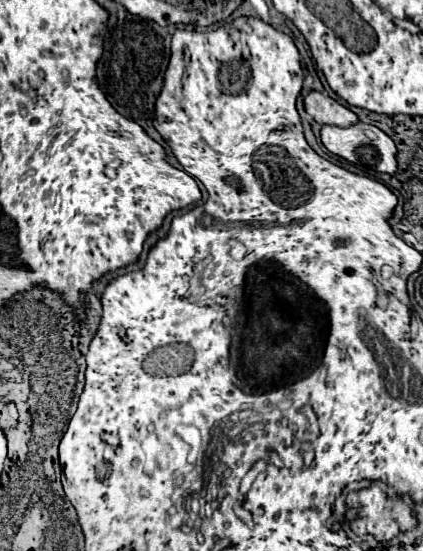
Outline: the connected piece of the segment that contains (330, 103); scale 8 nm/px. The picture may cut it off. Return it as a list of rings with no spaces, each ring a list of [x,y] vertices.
[[[309,92],[305,96],[305,110],[321,126],[333,124],[333,126],[347,128],[359,122],[355,112],[351,112],[347,106],[339,104],[337,100],[333,100],[329,94],[323,92]]]

